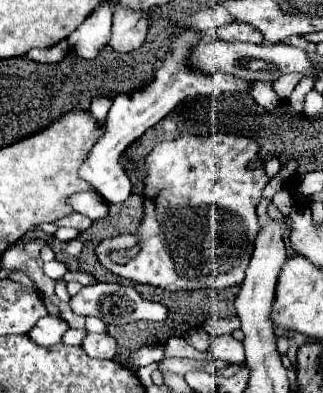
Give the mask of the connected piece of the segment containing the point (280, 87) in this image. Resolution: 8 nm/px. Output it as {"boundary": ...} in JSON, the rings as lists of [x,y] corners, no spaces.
{"boundary":[[[291,73],[291,75],[283,75],[279,81],[275,81],[275,85],[273,85],[273,89],[275,89],[275,93],[279,95],[279,97],[287,97],[291,91],[293,91],[293,87],[299,83],[299,75],[297,73]]]}

